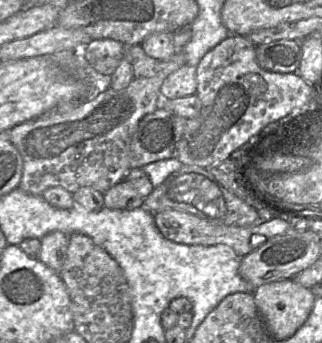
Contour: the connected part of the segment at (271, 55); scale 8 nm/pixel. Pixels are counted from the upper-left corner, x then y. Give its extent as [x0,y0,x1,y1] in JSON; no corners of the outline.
[255,39,302,73]

